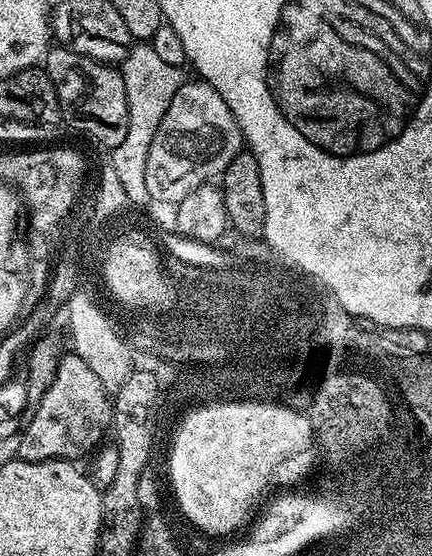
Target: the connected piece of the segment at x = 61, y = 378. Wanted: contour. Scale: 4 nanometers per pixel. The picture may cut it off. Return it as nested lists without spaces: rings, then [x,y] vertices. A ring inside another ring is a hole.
[[[73,351],[64,352],[59,358],[52,382],[44,391],[43,398],[34,406],[35,414],[32,415],[31,422],[21,429],[18,460],[62,459],[74,462],[79,459],[75,457],[85,456],[92,448],[91,453],[104,440],[103,432],[106,429],[108,432],[111,425],[112,404],[109,391],[101,387],[101,379],[93,375],[89,363],[85,363],[85,359],[81,359]]]

